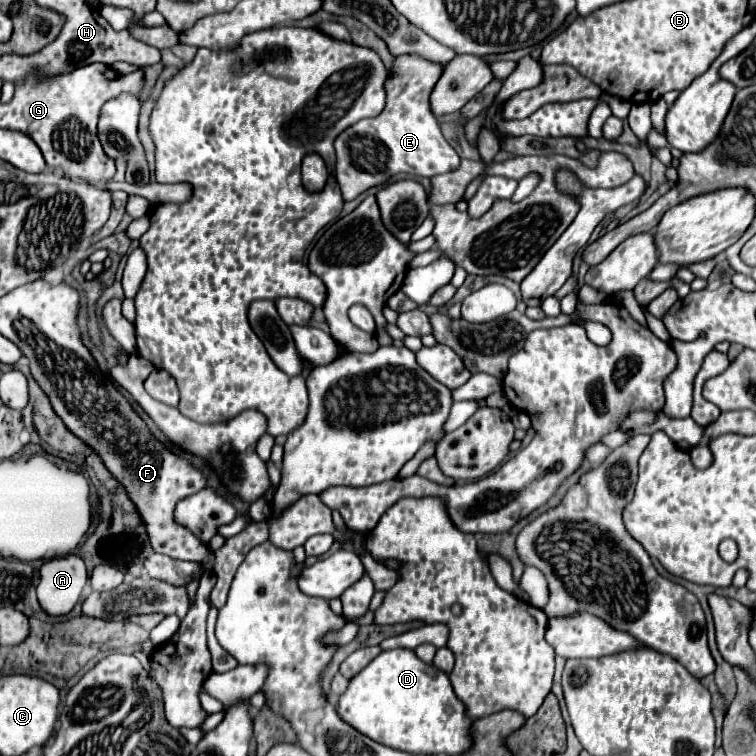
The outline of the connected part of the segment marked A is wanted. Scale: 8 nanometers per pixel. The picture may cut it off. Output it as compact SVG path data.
M77 554L45 562L41 566L41 580L37 586L41 608L51 616L63 616L71 612L79 602L87 580L89 574L85 562Z

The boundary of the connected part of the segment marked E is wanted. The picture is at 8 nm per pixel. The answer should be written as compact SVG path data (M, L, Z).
M417 54L397 56L393 72L385 82L385 110L375 118L365 118L349 126L335 140L335 178L341 186L345 200L357 198L367 188L379 186L399 172L431 178L457 170L461 158L447 144L437 120L429 110L429 94L437 84L439 76L441 66L435 62L429 62Z

